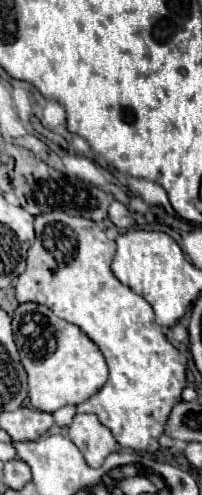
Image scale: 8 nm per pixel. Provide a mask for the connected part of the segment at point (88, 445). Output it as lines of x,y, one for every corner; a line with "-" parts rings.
76,415
70,425
70,439
76,443
90,467
100,467
100,463
118,449
114,435
98,421
96,415

